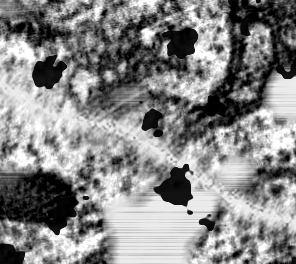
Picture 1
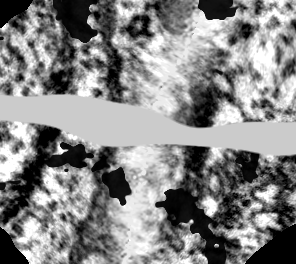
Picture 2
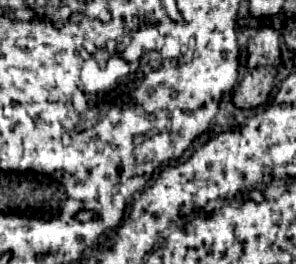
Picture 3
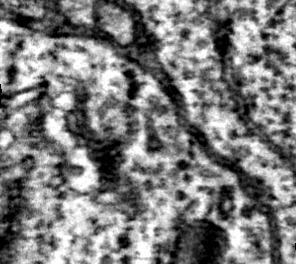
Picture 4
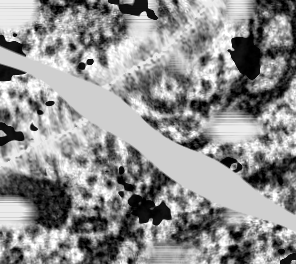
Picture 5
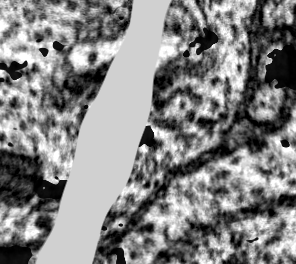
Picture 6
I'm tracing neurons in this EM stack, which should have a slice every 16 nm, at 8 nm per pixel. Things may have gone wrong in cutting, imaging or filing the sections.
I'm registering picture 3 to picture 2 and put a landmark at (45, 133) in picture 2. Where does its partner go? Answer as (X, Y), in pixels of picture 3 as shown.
(205, 215)

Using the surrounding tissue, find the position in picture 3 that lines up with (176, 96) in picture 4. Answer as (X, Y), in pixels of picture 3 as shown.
(187, 156)

